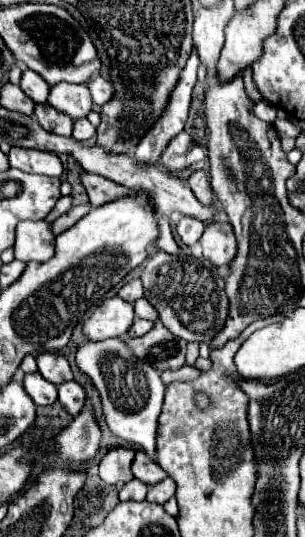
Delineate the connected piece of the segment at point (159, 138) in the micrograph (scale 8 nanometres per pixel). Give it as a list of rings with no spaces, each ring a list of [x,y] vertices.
[[[193,50],[193,54],[189,56],[189,60],[181,72],[181,78],[179,78],[175,90],[171,92],[171,100],[169,100],[167,110],[155,122],[155,126],[141,138],[139,146],[135,148],[133,158],[137,162],[159,164],[161,154],[167,148],[167,144],[171,142],[171,138],[175,138],[183,130],[187,116],[189,116],[191,92],[197,82],[197,66],[199,66],[199,56]]]

